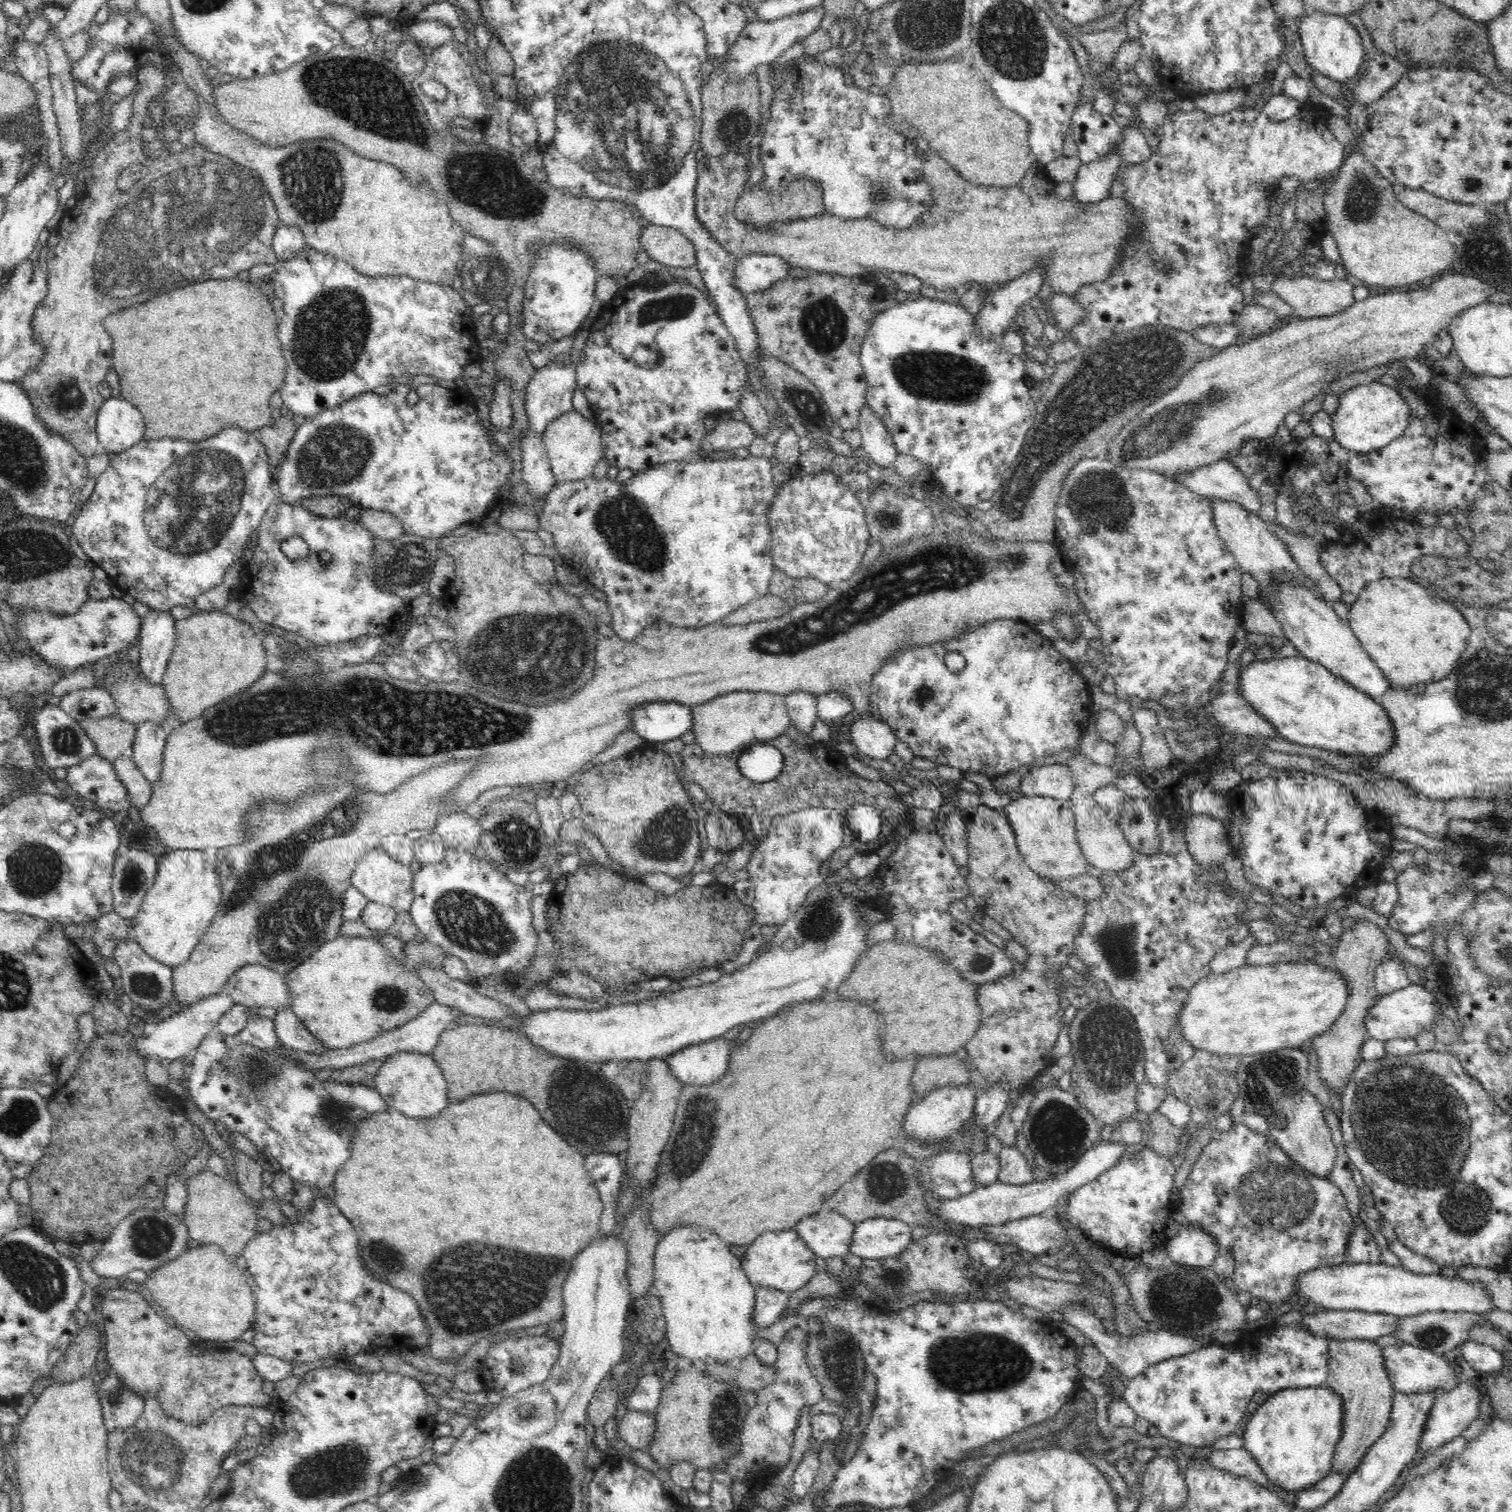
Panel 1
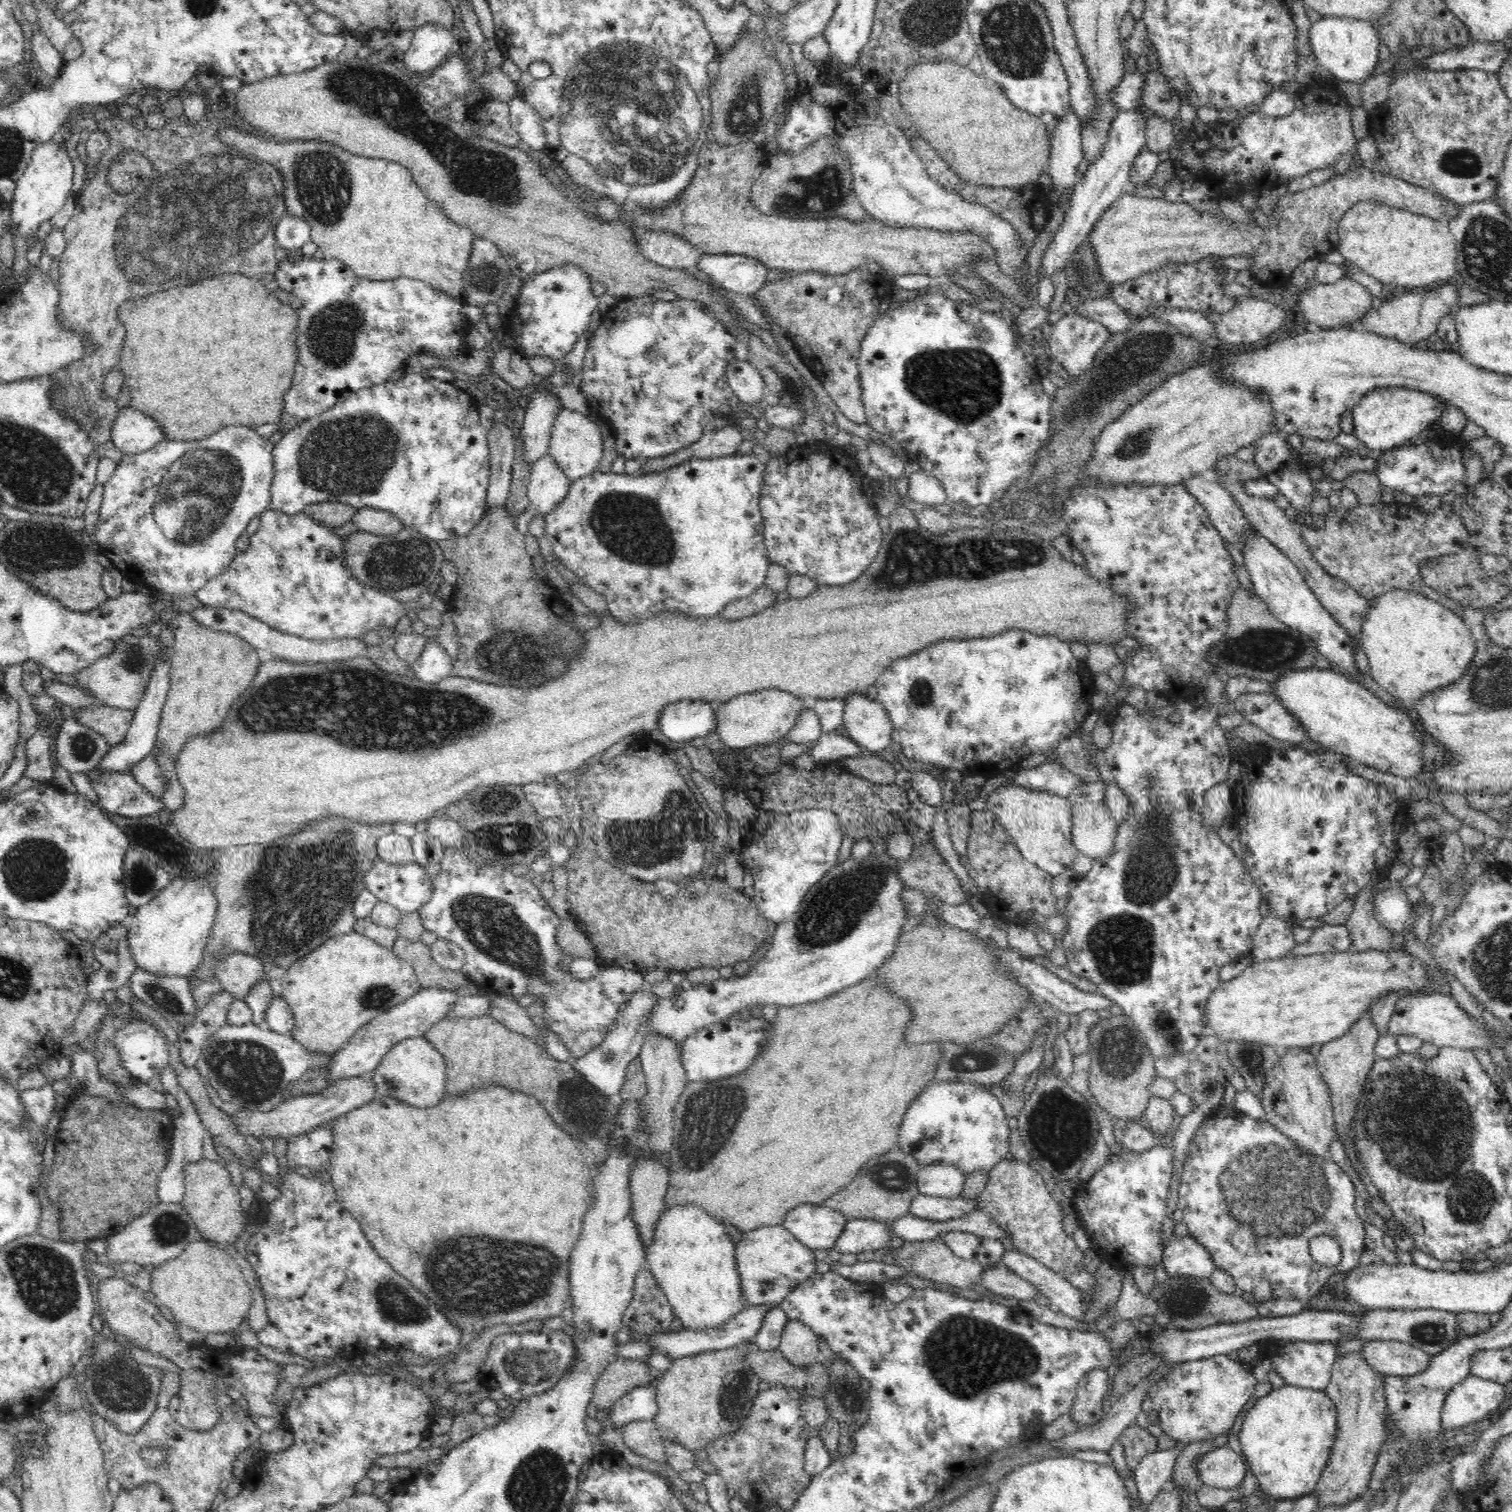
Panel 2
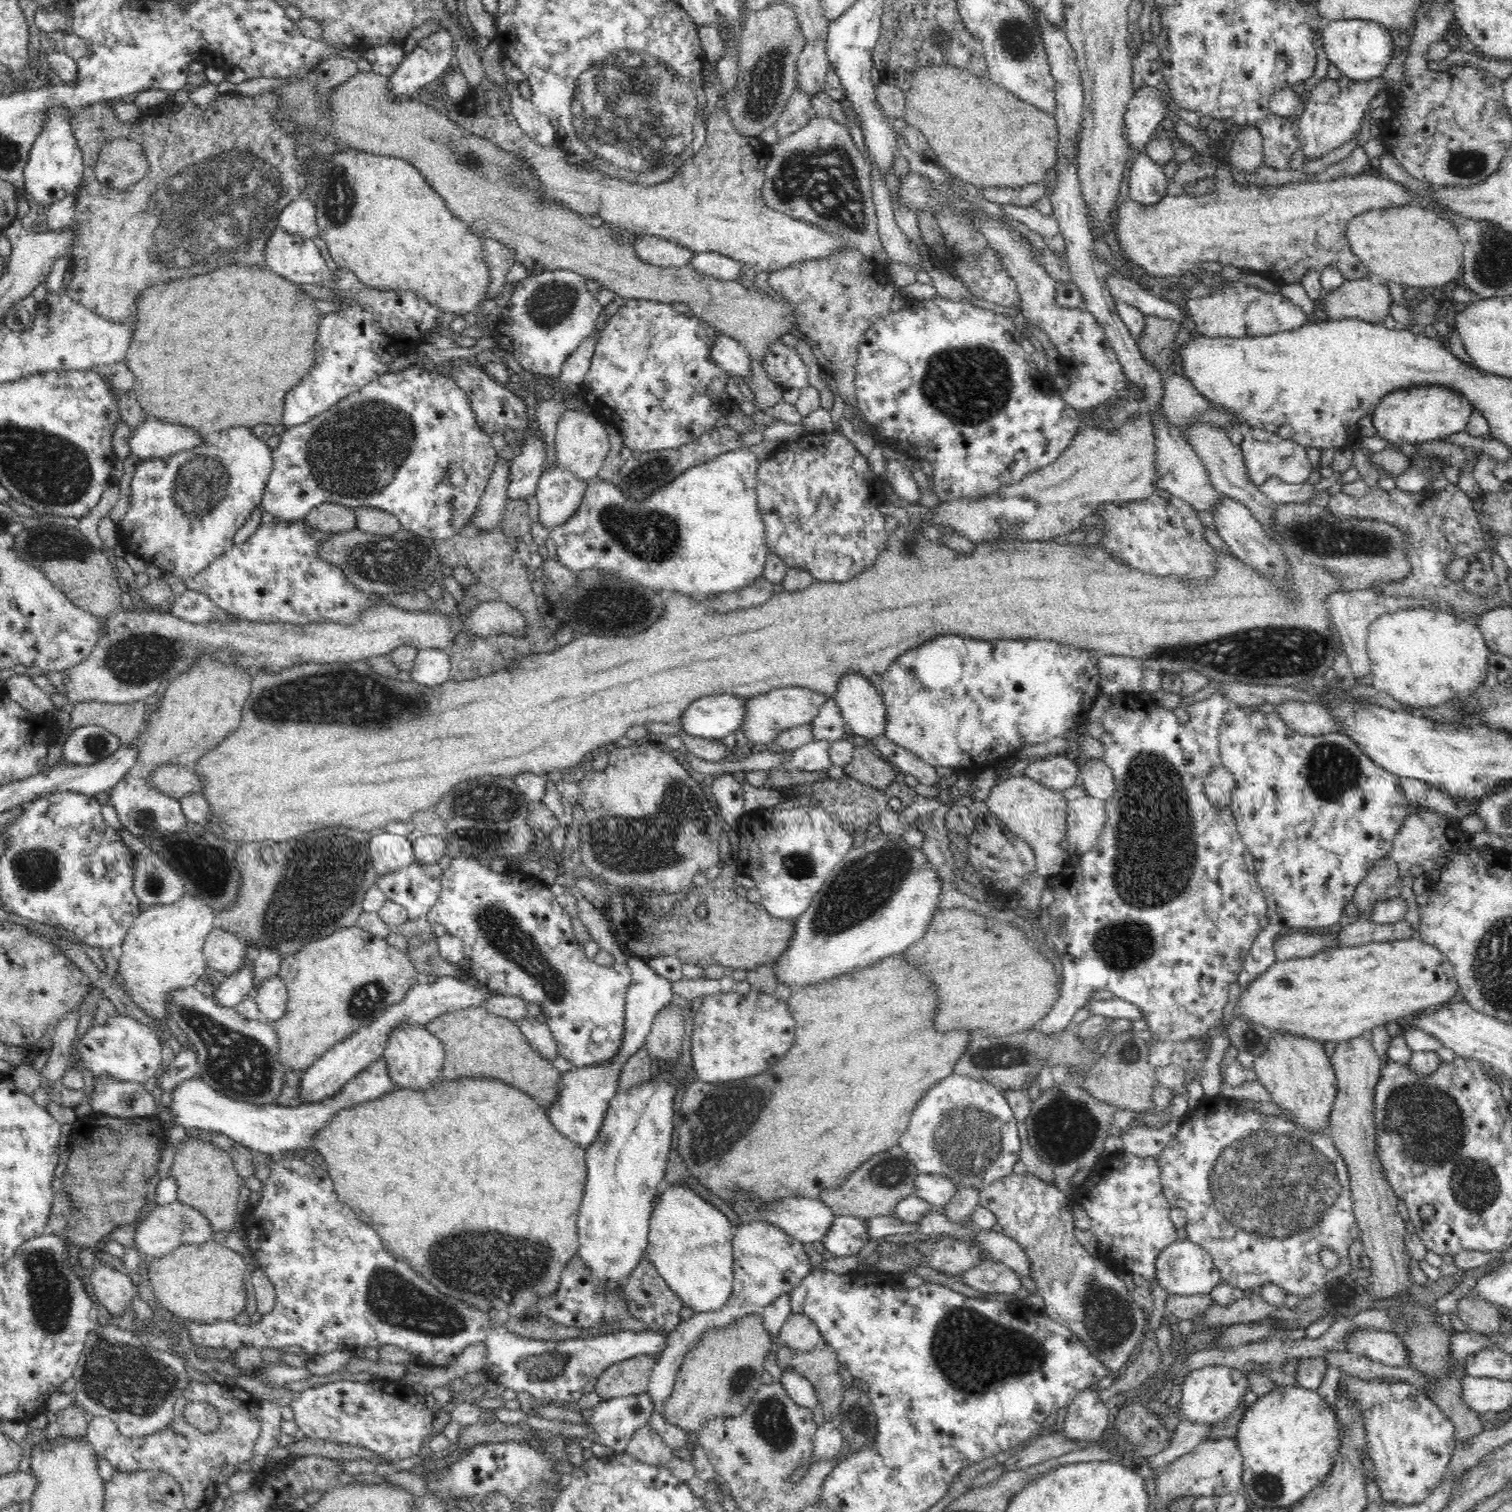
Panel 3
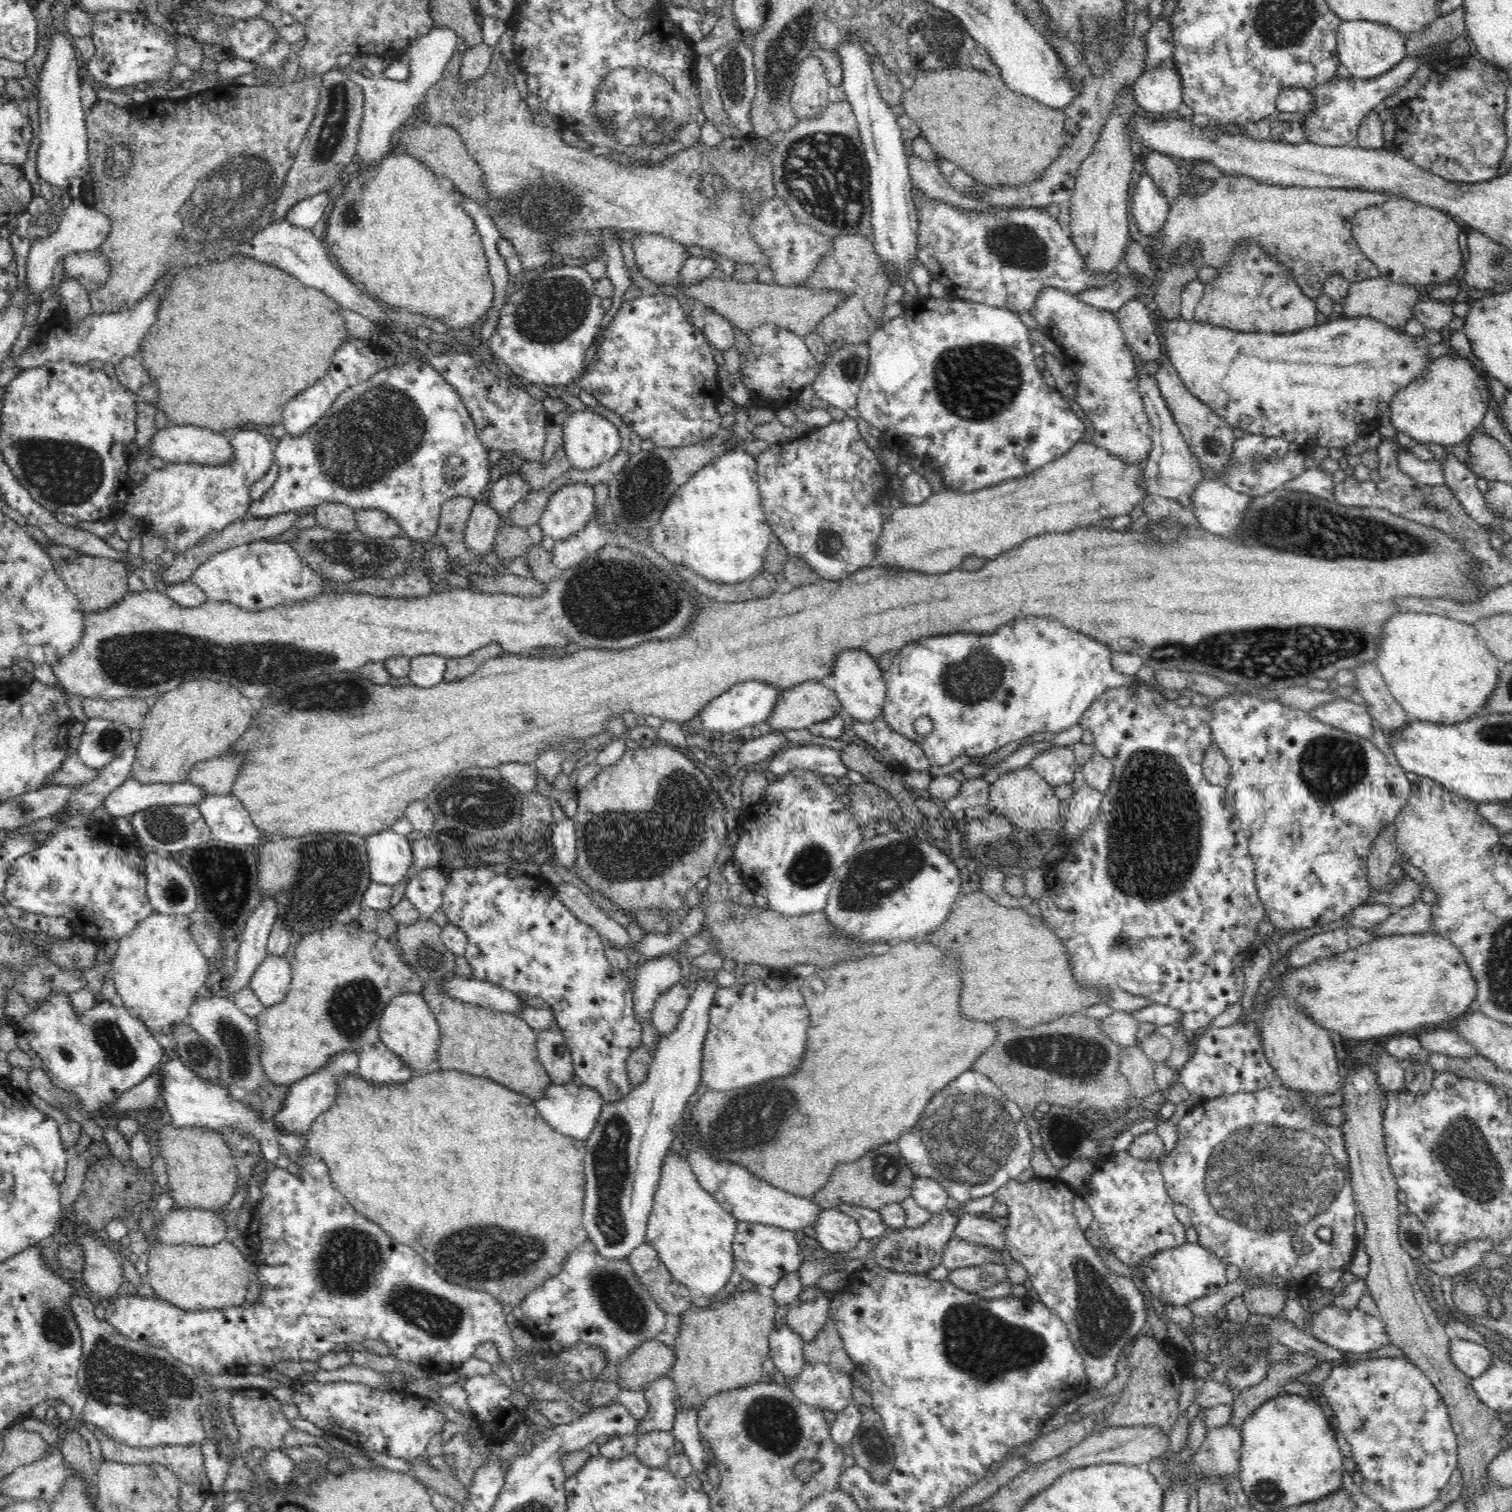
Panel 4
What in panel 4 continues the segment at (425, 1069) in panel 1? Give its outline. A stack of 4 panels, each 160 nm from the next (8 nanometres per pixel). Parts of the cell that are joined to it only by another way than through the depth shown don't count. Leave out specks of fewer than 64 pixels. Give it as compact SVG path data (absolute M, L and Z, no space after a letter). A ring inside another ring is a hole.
M402 992L386 1005L379 1026L379 1037L414 1074L425 1074L435 1069L440 1045L440 1029L429 1004L420 992Z

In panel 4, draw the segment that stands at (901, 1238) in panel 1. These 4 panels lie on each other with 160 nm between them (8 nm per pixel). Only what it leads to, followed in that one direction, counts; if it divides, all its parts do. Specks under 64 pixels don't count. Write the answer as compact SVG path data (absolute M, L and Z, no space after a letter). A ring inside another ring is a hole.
M821 1209L814 1229L816 1240L831 1254L846 1254L861 1239L859 1224L840 1209Z

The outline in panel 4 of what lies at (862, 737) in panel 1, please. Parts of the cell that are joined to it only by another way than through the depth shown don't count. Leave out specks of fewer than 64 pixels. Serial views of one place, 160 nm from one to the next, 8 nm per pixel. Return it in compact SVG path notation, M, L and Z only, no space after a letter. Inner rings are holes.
M866 650L842 652L835 661L831 676L834 679L834 692L844 708L844 715L849 715L854 721L874 721L883 714L886 682L882 668L878 667L874 658L866 654Z

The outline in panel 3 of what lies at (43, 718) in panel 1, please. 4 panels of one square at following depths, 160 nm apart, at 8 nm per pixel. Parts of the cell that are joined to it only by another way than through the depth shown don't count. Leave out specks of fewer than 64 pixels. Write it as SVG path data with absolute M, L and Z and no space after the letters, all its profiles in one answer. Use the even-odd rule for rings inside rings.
M82 726L68 735L62 757L67 764L96 764L120 745L114 733L100 726Z

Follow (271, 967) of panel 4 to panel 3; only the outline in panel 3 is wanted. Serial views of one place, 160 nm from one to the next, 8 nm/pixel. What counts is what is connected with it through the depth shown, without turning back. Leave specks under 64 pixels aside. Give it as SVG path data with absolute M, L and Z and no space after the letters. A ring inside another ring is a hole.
M278 975L260 982L260 986L255 988L255 1001L262 1019L273 1025L286 1014L288 997L285 982Z

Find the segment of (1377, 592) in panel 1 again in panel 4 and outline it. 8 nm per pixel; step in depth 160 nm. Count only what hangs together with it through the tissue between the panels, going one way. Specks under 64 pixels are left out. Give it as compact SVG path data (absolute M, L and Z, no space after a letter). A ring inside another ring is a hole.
M1400 611L1383 626L1375 663L1386 687L1410 719L1434 724L1458 724L1478 717L1500 680L1501 663L1486 647L1478 629L1467 622L1440 614Z

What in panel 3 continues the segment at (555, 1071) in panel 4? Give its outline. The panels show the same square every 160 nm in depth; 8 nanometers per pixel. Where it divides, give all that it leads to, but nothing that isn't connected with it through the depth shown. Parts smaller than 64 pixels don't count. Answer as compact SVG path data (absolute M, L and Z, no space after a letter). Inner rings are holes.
M518 1019L513 1021L524 1033L530 1046L547 1061L552 1061L559 1054L559 1050L552 1036L552 1031L543 1019Z

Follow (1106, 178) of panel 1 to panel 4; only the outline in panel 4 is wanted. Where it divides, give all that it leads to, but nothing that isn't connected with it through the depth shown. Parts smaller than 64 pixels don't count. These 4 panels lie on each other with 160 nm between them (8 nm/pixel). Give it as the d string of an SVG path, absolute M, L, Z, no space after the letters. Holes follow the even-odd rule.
M1172 58L1164 60L1158 68L1144 72L1132 84L1138 110L1145 116L1165 116L1182 104L1181 74L1174 63Z

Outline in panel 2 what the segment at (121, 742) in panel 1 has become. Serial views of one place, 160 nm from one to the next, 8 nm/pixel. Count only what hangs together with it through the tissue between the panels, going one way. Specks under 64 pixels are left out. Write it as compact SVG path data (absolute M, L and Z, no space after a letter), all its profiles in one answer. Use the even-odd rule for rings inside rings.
M99 705L94 709L72 713L77 722L85 728L101 734L109 748L120 744L132 725L135 710L113 708L109 705Z

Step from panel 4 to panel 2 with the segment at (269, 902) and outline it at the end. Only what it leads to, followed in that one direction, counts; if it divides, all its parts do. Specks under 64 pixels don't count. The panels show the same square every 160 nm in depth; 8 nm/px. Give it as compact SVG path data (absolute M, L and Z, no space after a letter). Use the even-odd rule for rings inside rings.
M223 989L217 994L212 994L211 1000L197 1014L195 1021L179 1034L177 1044L180 1058L186 1067L195 1066L204 1050L206 1040L226 1024L227 1012L234 999Z

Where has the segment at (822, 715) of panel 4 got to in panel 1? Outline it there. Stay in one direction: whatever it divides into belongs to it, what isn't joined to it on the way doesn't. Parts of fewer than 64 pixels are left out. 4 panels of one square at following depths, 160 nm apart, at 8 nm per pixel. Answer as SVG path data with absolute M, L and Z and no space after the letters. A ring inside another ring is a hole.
M730 692L705 703L691 705L690 711L694 717L692 731L696 744L708 756L739 752L751 744L767 743L784 733L791 724L785 696L770 692Z

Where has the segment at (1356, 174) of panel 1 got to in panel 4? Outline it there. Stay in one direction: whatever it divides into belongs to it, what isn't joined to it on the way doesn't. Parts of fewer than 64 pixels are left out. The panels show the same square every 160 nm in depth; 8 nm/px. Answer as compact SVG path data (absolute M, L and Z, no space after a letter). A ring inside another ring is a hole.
M1393 198L1382 204L1369 204L1354 215L1352 235L1360 250L1379 270L1379 276L1405 285L1447 284L1462 266L1462 250L1458 238L1461 229L1450 215L1404 198Z

